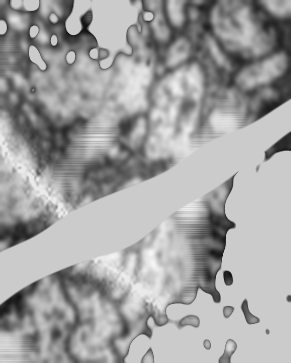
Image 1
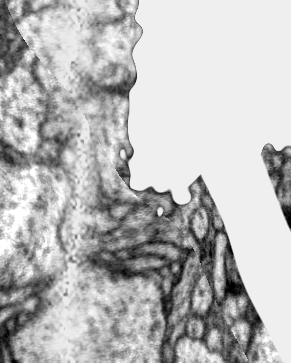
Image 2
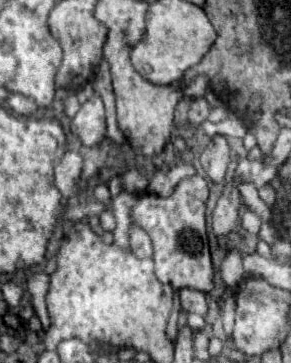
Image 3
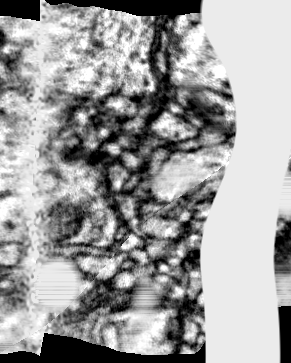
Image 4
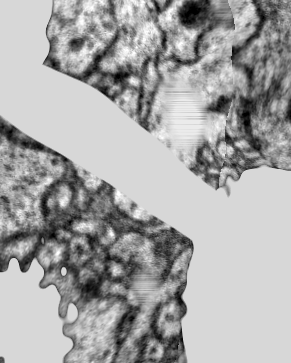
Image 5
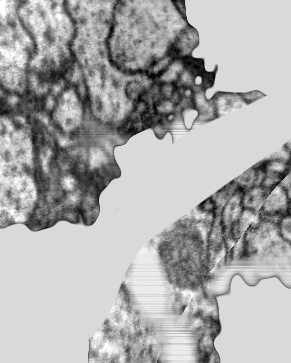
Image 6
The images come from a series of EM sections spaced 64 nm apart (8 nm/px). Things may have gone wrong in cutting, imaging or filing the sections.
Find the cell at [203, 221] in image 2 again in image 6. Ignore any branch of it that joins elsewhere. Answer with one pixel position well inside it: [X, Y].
[231, 211]

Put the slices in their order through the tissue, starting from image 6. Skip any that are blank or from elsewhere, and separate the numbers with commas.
6, 4, 3, 1, 5, 2

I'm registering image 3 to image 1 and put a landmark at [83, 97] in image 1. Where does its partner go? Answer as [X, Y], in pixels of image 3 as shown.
[91, 288]

